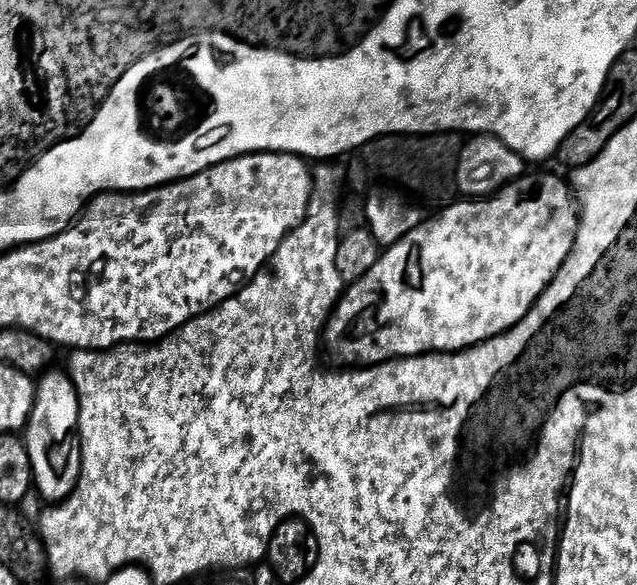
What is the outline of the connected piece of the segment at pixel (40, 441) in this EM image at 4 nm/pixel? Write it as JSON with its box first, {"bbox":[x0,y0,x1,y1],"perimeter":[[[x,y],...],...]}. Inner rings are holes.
{"bbox":[24,370,82,505],"perimeter":[[[65,370],[50,371],[36,383],[34,408],[24,428],[32,483],[50,505],[57,505],[74,492],[82,472],[82,447],[78,444],[78,394]]]}

